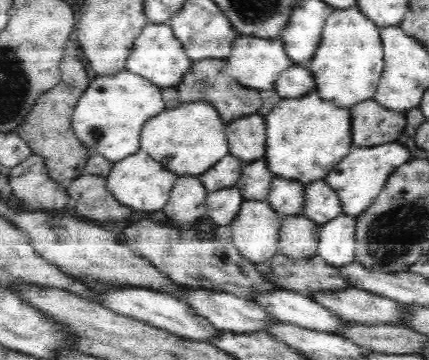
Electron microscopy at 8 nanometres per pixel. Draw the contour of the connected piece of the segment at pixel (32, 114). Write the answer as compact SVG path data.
M70 46L62 58L61 78L56 86L42 93L31 106L29 113L17 128L17 132L28 143L31 153L38 153L45 158L46 170L54 181L64 184L72 182L84 172L91 153L82 145L82 141L74 134L71 118L75 104L83 90L89 85L92 74L87 70L87 61L78 46Z

